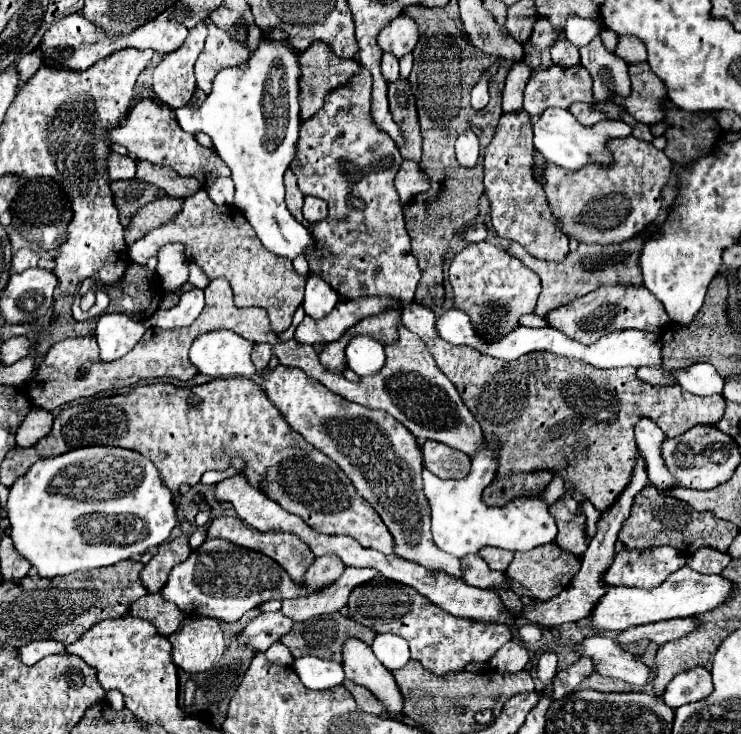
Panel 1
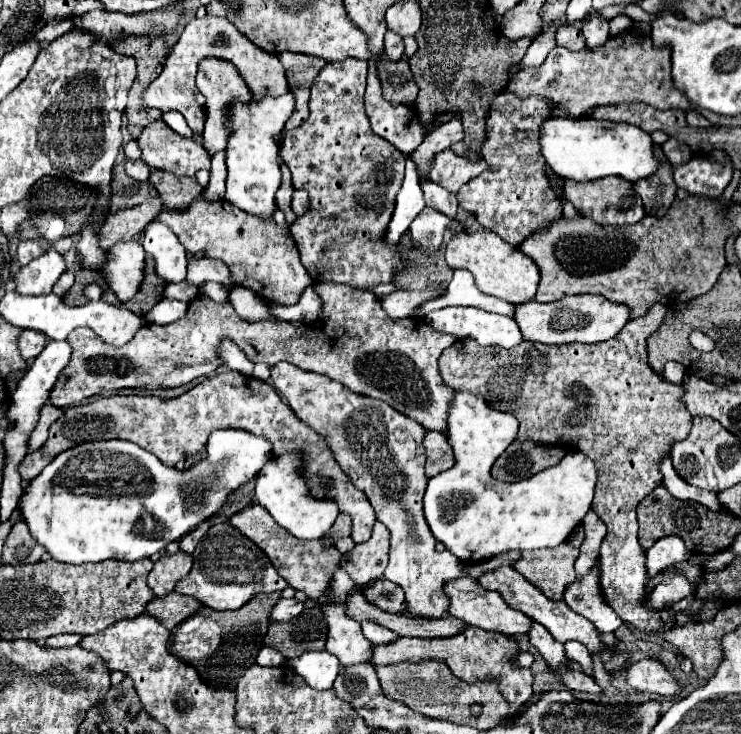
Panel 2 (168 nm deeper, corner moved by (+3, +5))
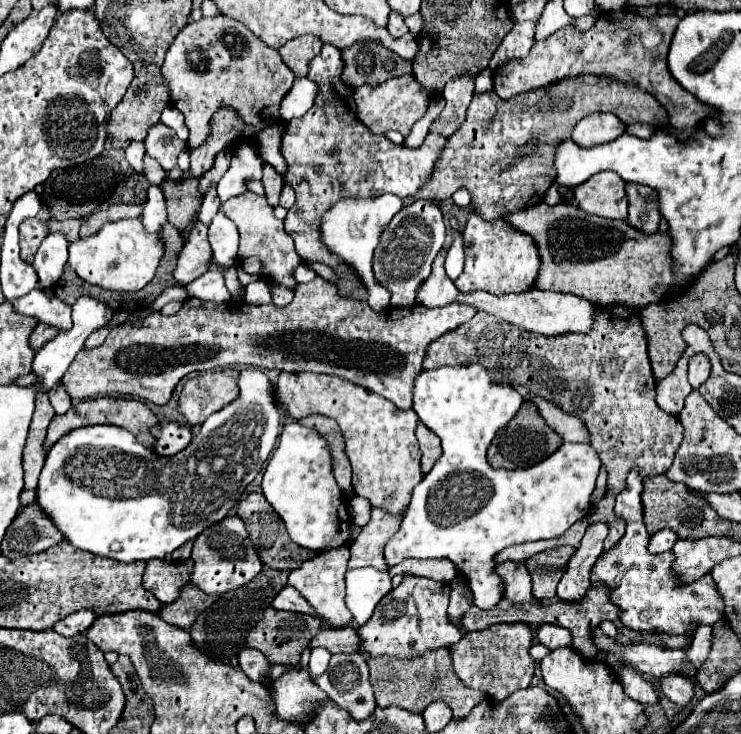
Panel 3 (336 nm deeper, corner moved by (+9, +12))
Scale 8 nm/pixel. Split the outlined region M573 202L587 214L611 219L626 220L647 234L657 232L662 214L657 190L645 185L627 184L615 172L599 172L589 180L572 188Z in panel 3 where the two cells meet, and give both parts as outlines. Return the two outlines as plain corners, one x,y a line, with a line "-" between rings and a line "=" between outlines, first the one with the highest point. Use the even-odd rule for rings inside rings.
599,172
572,188
573,202
587,214
611,219
628,219
627,183
615,172
=
627,184
628,222
647,234
657,232
662,214
657,190
645,185

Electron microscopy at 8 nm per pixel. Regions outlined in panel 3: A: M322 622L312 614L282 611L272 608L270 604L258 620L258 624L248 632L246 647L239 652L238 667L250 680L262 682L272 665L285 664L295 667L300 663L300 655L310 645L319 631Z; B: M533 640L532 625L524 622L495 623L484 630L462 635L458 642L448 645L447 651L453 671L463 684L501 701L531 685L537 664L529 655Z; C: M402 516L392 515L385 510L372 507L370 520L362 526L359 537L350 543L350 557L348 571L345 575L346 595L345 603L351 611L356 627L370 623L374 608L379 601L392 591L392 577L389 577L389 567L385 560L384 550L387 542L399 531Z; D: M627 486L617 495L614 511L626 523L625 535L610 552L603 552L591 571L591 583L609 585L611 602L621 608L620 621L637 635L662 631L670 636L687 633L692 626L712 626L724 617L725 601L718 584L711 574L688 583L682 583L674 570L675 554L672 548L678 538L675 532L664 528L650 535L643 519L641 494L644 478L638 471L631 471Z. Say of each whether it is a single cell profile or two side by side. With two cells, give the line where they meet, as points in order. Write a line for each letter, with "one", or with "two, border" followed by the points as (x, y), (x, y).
A: two, border (246, 647), (258, 649), (272, 664)
B: one
C: two, border (348, 569), (371, 566), (380, 571), (388, 572)
D: two, border (650, 535), (646, 546), (648, 551), (655, 554), (671, 551)

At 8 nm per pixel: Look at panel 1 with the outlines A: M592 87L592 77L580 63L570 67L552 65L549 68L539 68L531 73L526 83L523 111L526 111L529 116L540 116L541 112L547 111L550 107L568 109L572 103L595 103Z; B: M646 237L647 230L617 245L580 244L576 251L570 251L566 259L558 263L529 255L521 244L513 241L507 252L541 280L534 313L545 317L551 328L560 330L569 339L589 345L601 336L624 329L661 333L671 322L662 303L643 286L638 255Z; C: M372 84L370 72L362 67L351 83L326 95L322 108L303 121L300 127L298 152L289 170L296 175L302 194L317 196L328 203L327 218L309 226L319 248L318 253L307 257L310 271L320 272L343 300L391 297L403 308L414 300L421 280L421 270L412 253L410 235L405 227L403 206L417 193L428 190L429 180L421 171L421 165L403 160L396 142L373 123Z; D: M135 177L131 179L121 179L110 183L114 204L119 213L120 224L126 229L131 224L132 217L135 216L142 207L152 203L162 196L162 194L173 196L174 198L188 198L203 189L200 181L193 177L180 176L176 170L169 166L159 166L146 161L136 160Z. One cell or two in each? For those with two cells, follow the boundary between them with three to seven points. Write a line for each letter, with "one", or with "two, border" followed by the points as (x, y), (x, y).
A: one
B: two, border (642, 285), (616, 282), (604, 283), (590, 292), (556, 307), (545, 317)
C: two, border (403, 160), (394, 176), (395, 191), (402, 206)
D: two, border (135, 178), (157, 186), (163, 193)

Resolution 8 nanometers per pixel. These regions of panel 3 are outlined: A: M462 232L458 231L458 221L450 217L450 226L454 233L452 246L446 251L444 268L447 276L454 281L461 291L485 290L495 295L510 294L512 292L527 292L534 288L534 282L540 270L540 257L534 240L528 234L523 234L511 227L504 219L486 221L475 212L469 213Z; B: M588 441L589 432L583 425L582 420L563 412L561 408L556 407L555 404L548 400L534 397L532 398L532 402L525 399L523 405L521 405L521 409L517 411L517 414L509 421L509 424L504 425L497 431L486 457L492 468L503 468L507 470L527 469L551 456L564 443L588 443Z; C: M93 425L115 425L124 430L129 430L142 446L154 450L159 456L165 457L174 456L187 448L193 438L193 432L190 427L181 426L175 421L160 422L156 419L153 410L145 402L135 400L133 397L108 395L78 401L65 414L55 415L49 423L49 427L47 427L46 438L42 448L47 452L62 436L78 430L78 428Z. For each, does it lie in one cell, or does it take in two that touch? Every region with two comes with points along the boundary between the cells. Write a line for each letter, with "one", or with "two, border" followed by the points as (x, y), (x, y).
A: two, border (461, 232), (463, 269), (454, 281)
B: two, border (532, 401), (542, 419), (564, 442)
C: two, border (160, 422), (151, 431), (156, 439), (154, 449)

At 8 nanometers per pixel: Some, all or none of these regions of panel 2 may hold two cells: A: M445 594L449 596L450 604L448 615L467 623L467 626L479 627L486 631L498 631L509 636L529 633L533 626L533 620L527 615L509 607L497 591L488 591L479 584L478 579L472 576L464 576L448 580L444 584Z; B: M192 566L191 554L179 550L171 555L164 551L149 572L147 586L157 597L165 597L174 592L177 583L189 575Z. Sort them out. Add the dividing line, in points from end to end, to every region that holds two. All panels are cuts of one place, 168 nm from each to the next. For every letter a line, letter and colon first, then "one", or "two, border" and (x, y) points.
A: one
B: one

